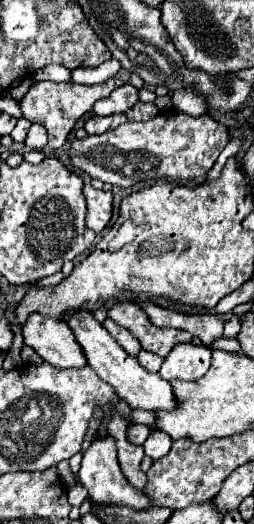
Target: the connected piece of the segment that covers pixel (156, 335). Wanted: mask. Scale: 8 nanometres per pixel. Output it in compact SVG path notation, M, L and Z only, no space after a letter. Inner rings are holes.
M120 302L116 306L110 308L108 314L118 326L130 330L138 342L142 344L144 350L154 352L158 356L168 356L170 350L176 344L182 342L190 342L192 334L186 330L176 330L176 328L160 328L156 324L150 322L150 318L146 316L146 312L134 304L134 302Z

